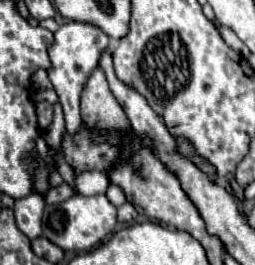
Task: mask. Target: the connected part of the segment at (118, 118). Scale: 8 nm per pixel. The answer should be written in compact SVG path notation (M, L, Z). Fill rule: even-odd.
M97 67L81 95L81 117L89 129L107 131L131 131L129 119L125 117L121 105L115 101L103 71Z

